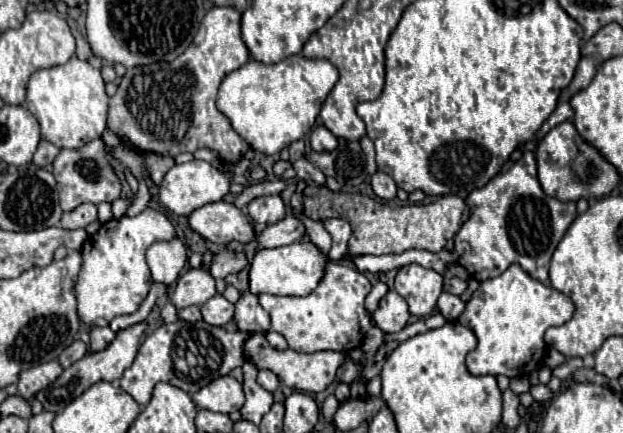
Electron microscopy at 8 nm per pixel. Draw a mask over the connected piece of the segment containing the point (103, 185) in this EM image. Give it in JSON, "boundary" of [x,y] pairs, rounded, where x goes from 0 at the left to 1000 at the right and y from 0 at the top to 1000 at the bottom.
{"boundary":[[[152,321],[140,330],[133,344],[98,344],[91,367],[85,372],[85,404],[91,409],[95,464],[104,492],[133,469],[149,469],[149,473],[159,473],[165,464],[181,469],[194,455],[194,418],[169,363],[165,321]]]}

